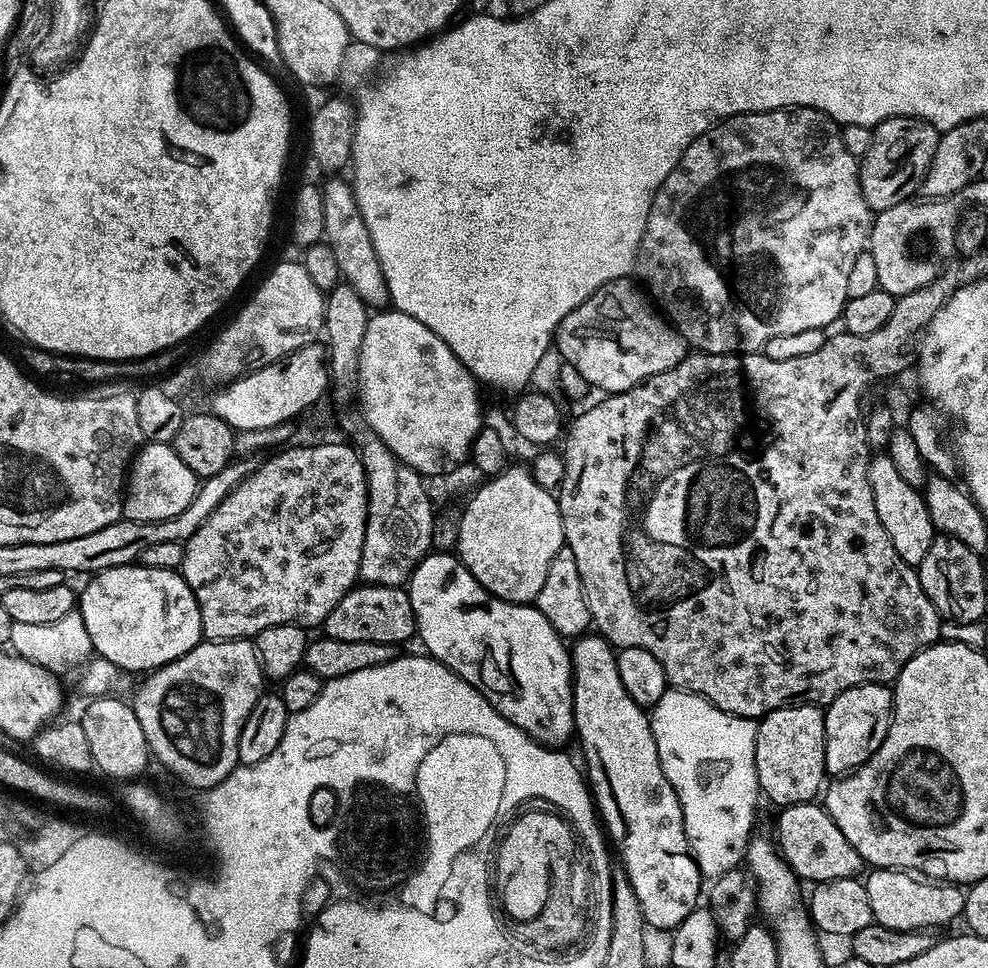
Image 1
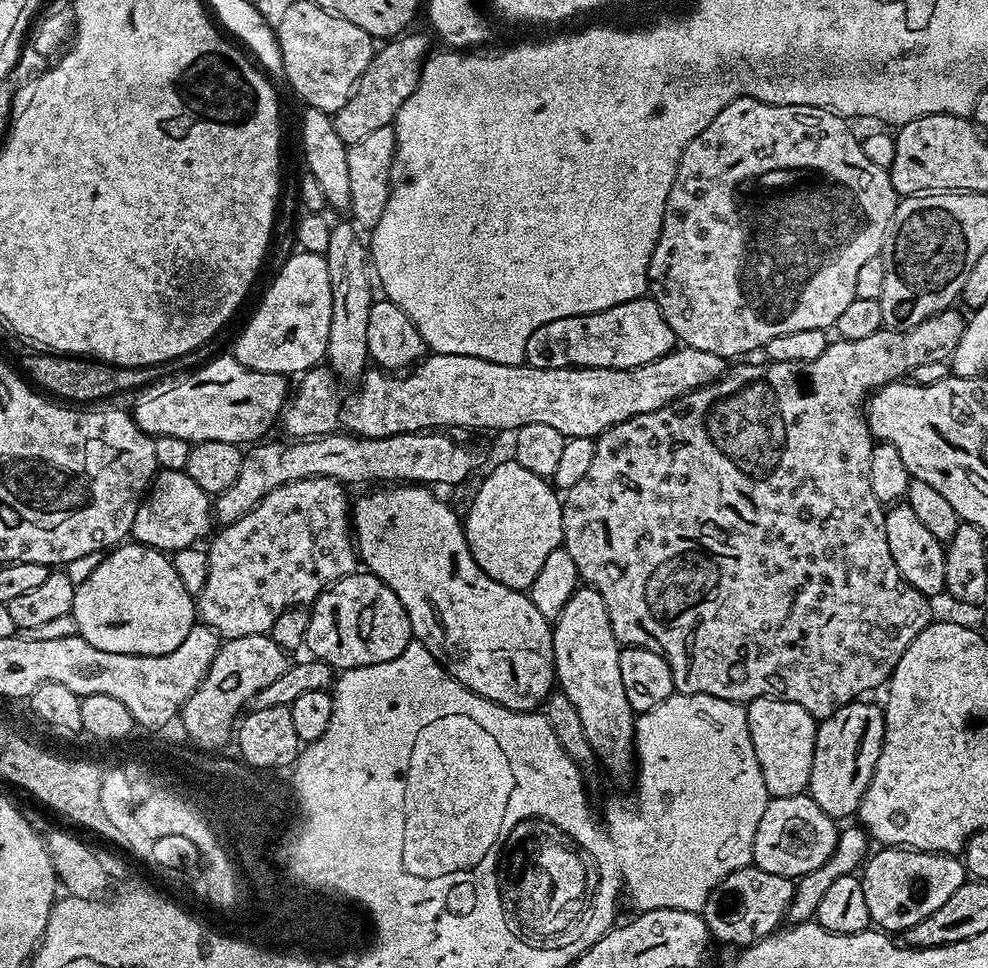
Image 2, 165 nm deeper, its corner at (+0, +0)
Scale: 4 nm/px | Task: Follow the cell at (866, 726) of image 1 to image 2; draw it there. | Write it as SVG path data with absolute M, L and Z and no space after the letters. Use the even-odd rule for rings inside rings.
M857 698L840 705L839 710L830 714L825 720L819 721L816 729L816 745L814 746L814 766L810 770L808 792L826 815L833 818L848 816L857 811L868 782L874 774L874 766L878 762L878 754L884 745L884 709L878 703L871 704L871 699Z

